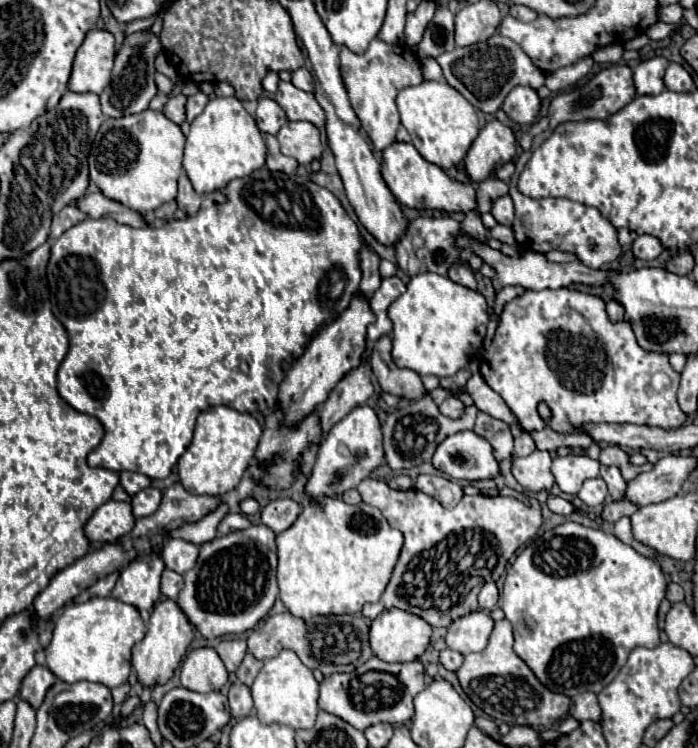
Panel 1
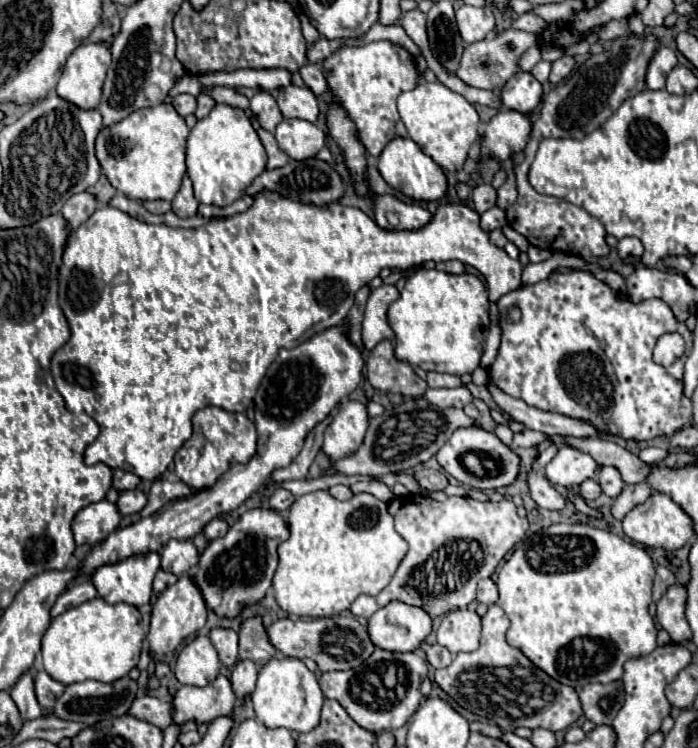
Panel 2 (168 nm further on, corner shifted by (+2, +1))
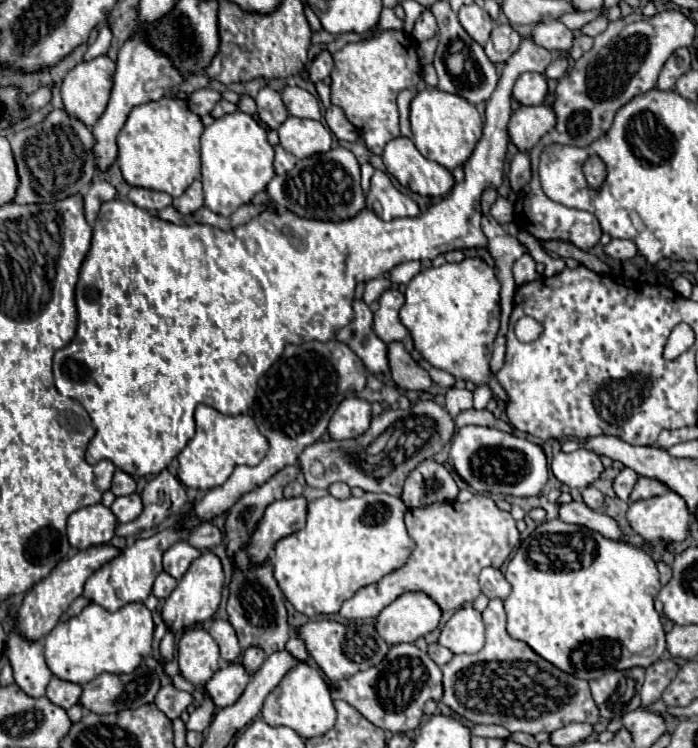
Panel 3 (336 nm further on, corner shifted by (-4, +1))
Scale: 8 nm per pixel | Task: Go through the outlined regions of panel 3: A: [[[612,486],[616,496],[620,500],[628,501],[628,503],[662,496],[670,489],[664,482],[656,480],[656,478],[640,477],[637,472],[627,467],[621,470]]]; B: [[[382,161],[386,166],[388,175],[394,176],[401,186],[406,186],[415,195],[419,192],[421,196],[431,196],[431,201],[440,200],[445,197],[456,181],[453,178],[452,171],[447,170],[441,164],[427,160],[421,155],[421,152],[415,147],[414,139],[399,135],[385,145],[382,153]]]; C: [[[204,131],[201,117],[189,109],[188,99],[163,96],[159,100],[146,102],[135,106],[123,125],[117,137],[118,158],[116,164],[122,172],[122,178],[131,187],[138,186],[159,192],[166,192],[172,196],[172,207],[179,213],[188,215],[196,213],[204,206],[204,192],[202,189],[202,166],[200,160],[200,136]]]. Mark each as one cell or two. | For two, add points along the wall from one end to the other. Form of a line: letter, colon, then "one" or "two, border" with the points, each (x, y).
A: two, border (640, 477), (634, 484), (628, 500)
B: one
C: two, border (199, 179), (195, 179), (180, 195), (173, 198)

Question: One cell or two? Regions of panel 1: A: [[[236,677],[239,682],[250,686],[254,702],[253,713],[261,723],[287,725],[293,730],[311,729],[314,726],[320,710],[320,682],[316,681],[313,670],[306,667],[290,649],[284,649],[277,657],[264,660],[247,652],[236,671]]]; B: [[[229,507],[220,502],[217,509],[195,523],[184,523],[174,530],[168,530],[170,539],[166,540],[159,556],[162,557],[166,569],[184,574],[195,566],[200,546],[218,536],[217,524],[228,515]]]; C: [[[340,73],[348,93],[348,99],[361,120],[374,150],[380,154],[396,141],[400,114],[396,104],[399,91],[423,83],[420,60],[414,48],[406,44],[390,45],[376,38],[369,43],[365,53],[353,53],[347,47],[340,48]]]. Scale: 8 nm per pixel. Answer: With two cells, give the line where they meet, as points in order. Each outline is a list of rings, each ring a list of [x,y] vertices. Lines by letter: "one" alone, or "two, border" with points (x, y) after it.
A: two, border (264, 660), (253, 682), (249, 685)
B: two, border (170, 538), (179, 537), (194, 542), (199, 546)
C: one

